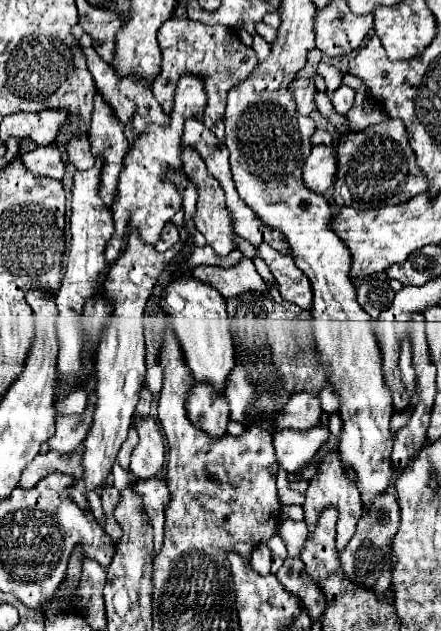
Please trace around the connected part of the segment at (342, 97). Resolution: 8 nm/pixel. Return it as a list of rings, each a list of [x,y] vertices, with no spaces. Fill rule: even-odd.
[[[342,85],[338,91],[334,91],[334,93],[330,95],[330,101],[332,101],[332,105],[334,105],[336,113],[346,115],[346,113],[350,111],[350,107],[352,107],[352,101],[354,101],[354,91],[352,91],[350,87]]]

